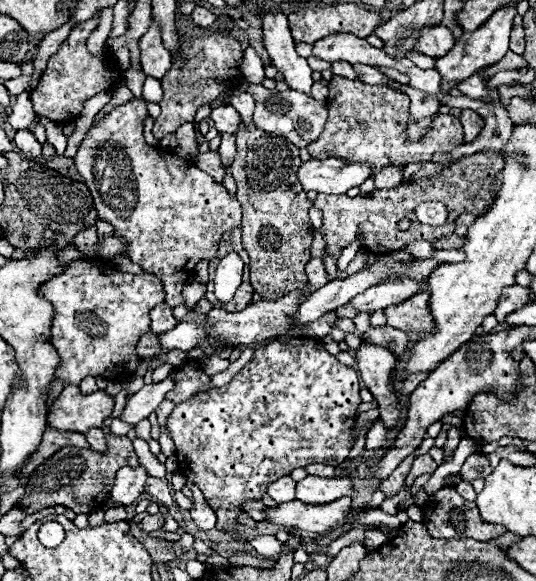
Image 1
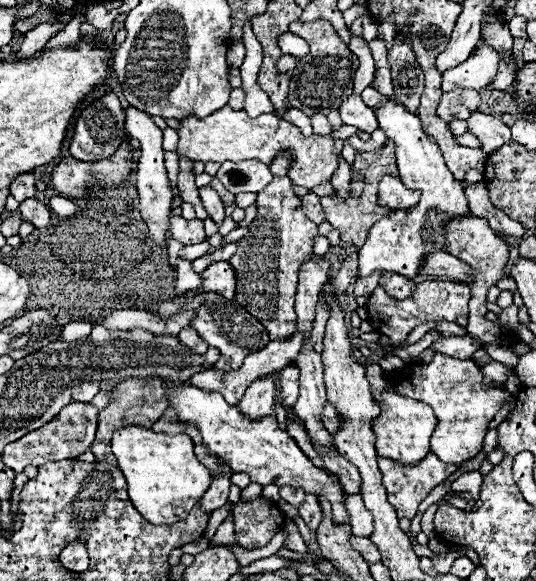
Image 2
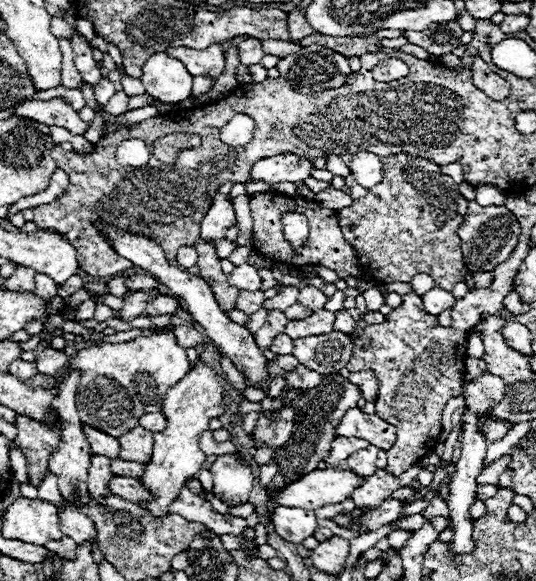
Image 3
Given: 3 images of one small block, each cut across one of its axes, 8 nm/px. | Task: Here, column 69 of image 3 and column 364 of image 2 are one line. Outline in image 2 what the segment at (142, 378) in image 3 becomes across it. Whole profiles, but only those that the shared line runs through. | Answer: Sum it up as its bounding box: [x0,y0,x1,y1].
[364,354,510,464]

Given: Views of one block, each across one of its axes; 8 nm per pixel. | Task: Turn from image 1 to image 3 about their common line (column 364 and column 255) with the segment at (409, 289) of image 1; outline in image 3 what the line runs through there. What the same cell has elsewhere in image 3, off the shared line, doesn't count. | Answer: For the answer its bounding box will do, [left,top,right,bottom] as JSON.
[236,290,266,316]

